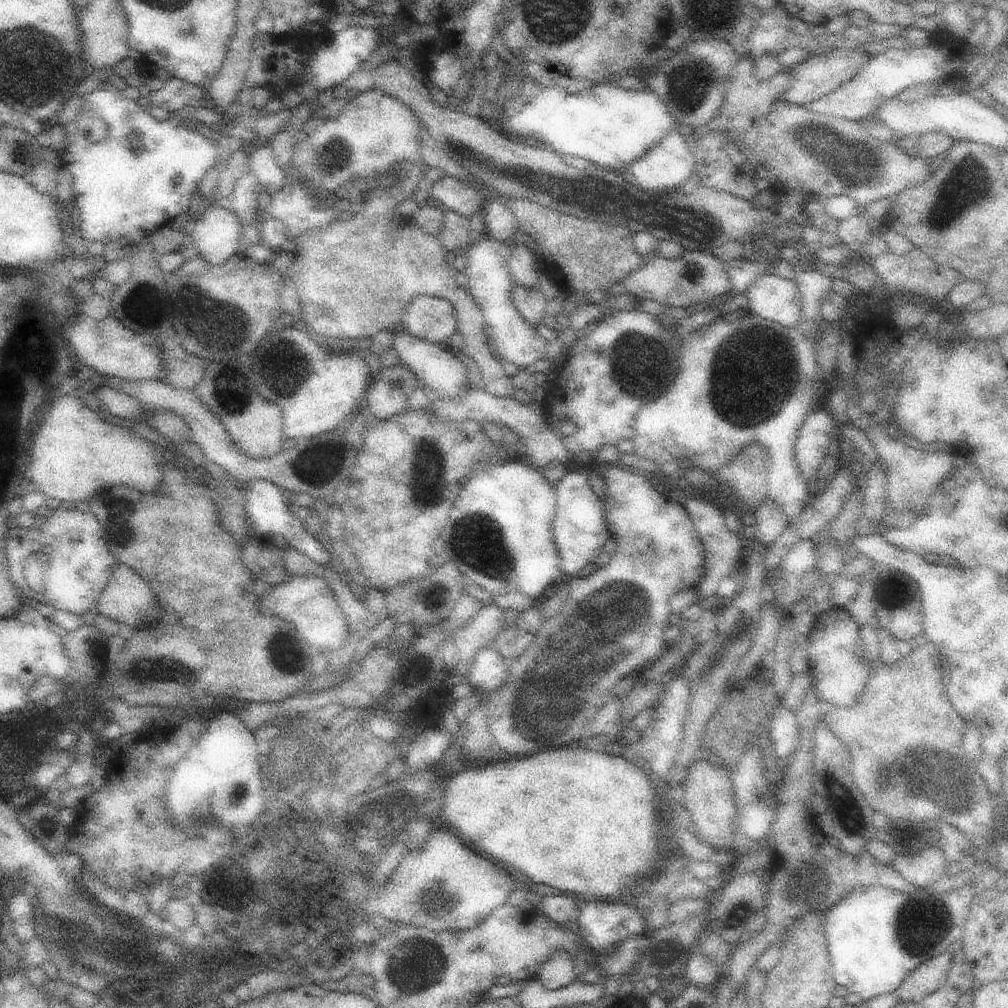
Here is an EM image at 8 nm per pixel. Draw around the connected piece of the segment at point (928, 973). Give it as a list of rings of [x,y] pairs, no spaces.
[[[945,952],[919,964],[913,972],[909,972],[909,976],[901,982],[901,986],[893,992],[893,996],[897,996],[901,1002],[919,1004],[929,992],[935,992],[943,986],[949,974],[951,960],[953,952]]]

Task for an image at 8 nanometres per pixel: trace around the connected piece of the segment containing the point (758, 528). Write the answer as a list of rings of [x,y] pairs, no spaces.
[[[769,494],[759,502],[753,516],[755,516],[757,524],[753,526],[751,532],[763,546],[769,546],[771,542],[775,542],[789,526],[785,512],[781,510],[781,506],[775,500],[769,498]]]

